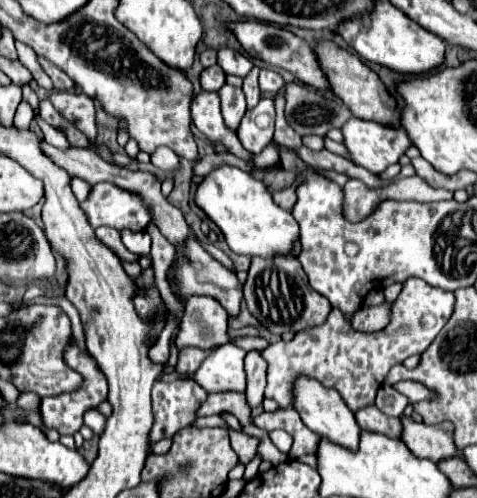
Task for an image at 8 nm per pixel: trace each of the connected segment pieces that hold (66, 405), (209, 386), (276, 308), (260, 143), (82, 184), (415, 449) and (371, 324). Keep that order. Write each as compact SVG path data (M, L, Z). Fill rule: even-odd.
M71 342L71 346L67 346L65 350L65 362L83 374L85 382L79 390L75 392L65 392L65 394L59 394L59 396L53 396L53 398L41 398L41 422L45 428L55 428L59 434L75 434L81 424L83 424L83 414L89 410L89 408L95 408L101 400L107 398L107 382L105 382L105 376L101 374L101 370L97 368L97 364L87 356L83 354L75 342Z
M225 344L203 360L193 380L207 392L243 392L245 390L245 350Z
M279 256L273 260L253 258L247 282L243 284L245 302L249 312L265 326L271 334L285 334L285 332L301 332L307 328L315 328L323 324L331 312L331 304L321 294L307 284L307 274L303 272L301 264L295 256Z
M261 98L261 102L255 108L245 112L237 136L249 152L259 154L273 140L273 128L275 128L275 102L269 98Z
M71 177L71 189L75 192L75 196L77 196L77 200L79 202L83 202L85 198L87 198L87 194L89 194L89 190L91 190L91 186L85 182L85 180L77 177Z
M401 416L401 420L403 420L401 440L415 456L441 462L447 458L455 458L459 454L459 448L455 448L451 422L427 426L423 422L413 422L411 418L405 416Z
M383 304L383 306L363 306L359 310L355 310L355 316L351 318L351 326L355 330L379 330L387 324L389 318L389 306L391 304Z

